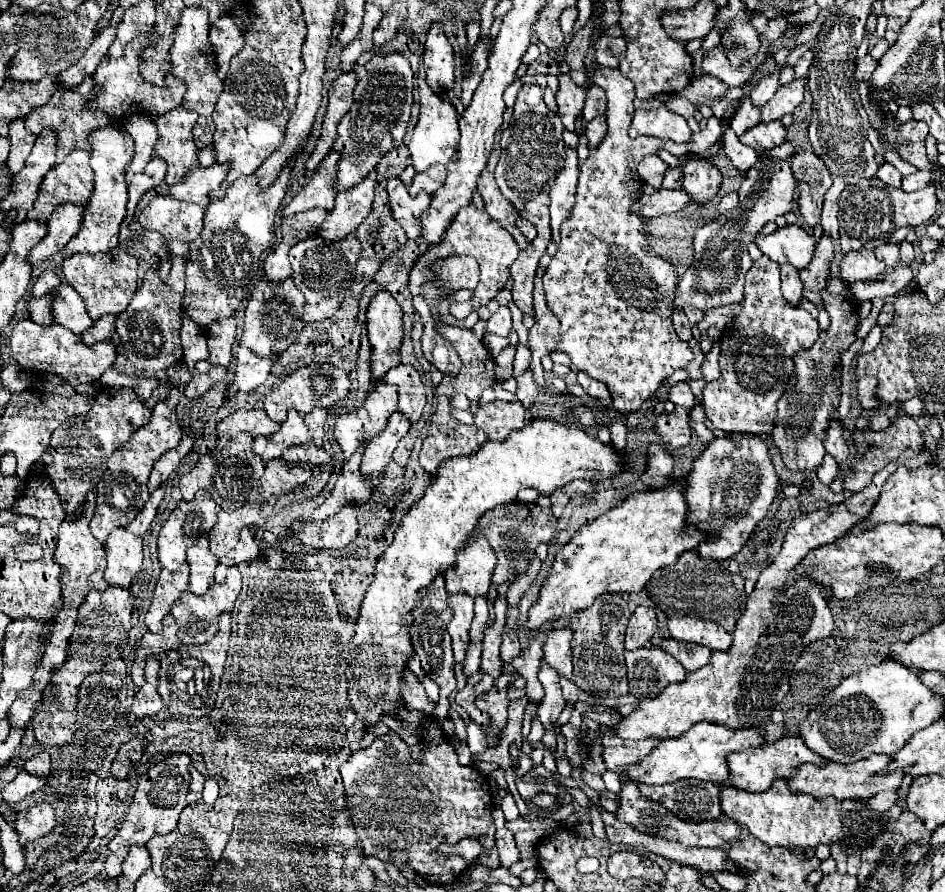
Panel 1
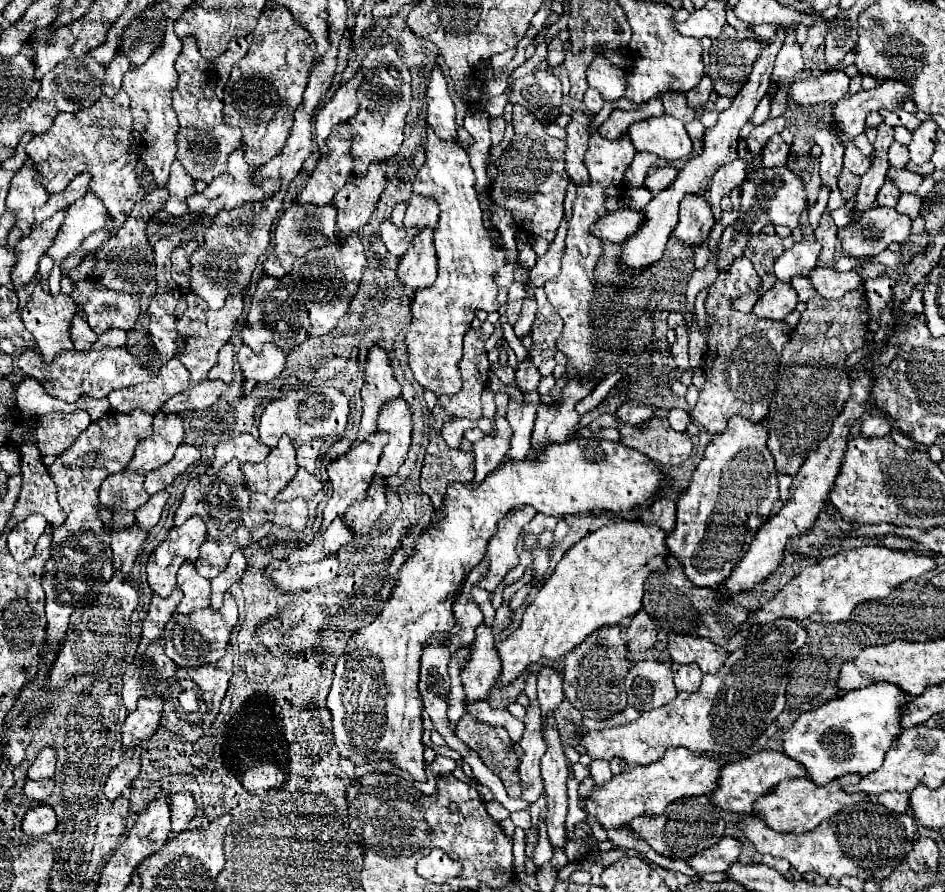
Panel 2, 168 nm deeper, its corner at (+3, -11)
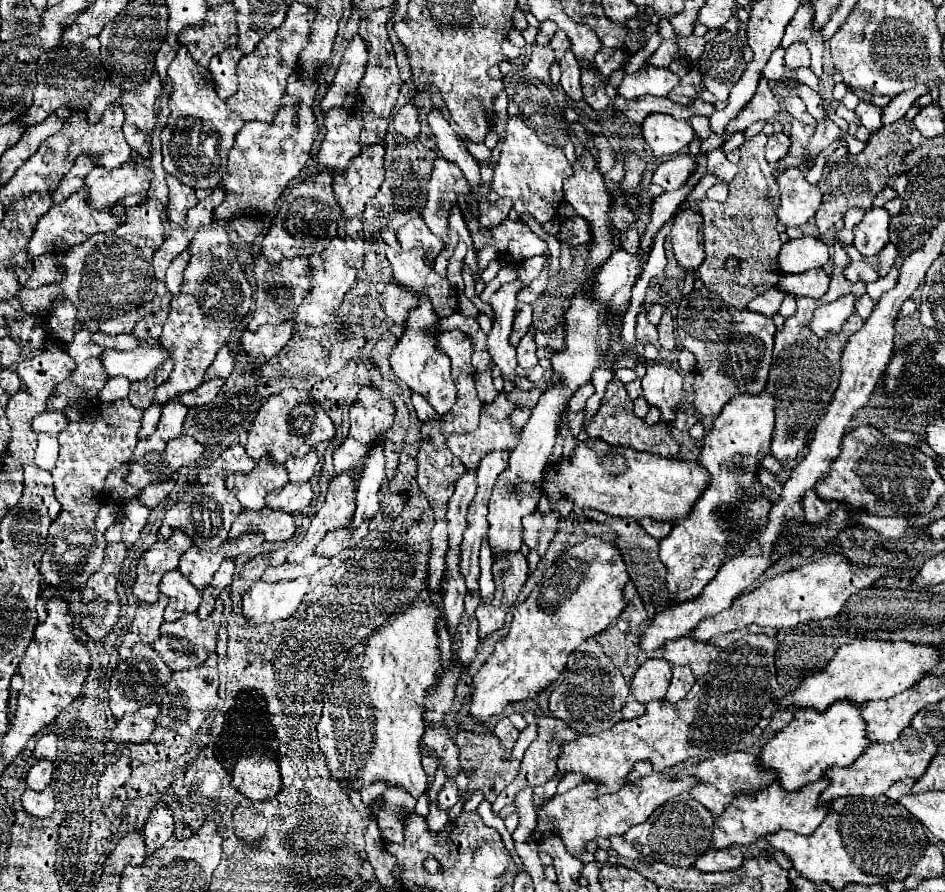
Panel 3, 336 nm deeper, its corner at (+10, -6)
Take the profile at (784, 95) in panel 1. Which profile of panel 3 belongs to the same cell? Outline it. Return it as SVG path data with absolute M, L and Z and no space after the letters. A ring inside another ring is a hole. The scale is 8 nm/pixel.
M759 133L751 141L745 141L739 151L739 173L729 183L729 197L725 203L711 203L709 199L701 201L699 213L703 217L703 243L705 243L705 261L699 267L699 279L703 285L717 293L723 301L737 309L745 309L751 299L775 287L783 277L777 267L777 255L781 251L781 239L777 233L777 179L773 169L765 159L767 135ZM737 257L741 263L737 273L725 271L725 259Z

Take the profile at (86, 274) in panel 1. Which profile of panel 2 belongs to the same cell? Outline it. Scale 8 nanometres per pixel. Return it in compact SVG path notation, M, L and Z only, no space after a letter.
M84 278L76 286L80 290L84 318L98 336L110 328L132 330L136 326L140 306L132 294L106 288L96 278Z

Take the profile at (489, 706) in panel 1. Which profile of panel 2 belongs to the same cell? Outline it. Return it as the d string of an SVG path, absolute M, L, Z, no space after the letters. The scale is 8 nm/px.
M464 714L456 724L456 736L478 752L482 762L502 778L506 788L508 784L520 782L518 756L514 754L512 740L504 728L484 724L472 714Z

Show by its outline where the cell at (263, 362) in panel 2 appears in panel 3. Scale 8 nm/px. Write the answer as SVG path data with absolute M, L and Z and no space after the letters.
M291 319L289 323L281 323L281 325L263 325L255 333L245 331L243 349L247 351L247 355L255 359L257 357L269 359L281 349L283 343L287 343L287 339L291 339L293 325L295 325L295 319Z

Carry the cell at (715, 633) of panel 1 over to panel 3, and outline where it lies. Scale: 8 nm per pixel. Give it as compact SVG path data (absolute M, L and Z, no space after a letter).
M681 637L665 643L663 657L671 665L689 665L695 677L703 677L713 661L713 647L709 643L697 643L691 637Z

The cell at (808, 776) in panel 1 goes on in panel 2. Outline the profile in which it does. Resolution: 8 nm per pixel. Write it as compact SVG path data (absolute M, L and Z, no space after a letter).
M848 774L848 776L840 776L824 786L812 784L808 778L794 778L794 780L784 780L780 782L772 792L768 792L766 796L760 796L760 800L756 800L754 804L754 814L758 814L770 828L778 830L778 832L808 832L814 830L822 820L828 820L832 814L840 812L846 806L854 806L860 804L864 800L868 800L868 796L854 792L848 794L844 788L848 784L858 784L860 782L860 774Z

